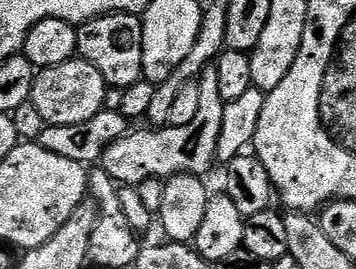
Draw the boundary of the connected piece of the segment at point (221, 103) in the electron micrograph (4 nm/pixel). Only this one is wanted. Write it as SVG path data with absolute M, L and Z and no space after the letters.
M216 65L208 66L201 73L201 103L199 116L191 124L169 126L168 128L146 128L147 130L130 129L107 152L103 152L99 169L107 172L111 180L121 186L136 188L148 178L168 180L176 174L196 174L205 176L212 166L218 165L217 149L219 148L219 128L223 128L225 101L219 96L219 72Z

